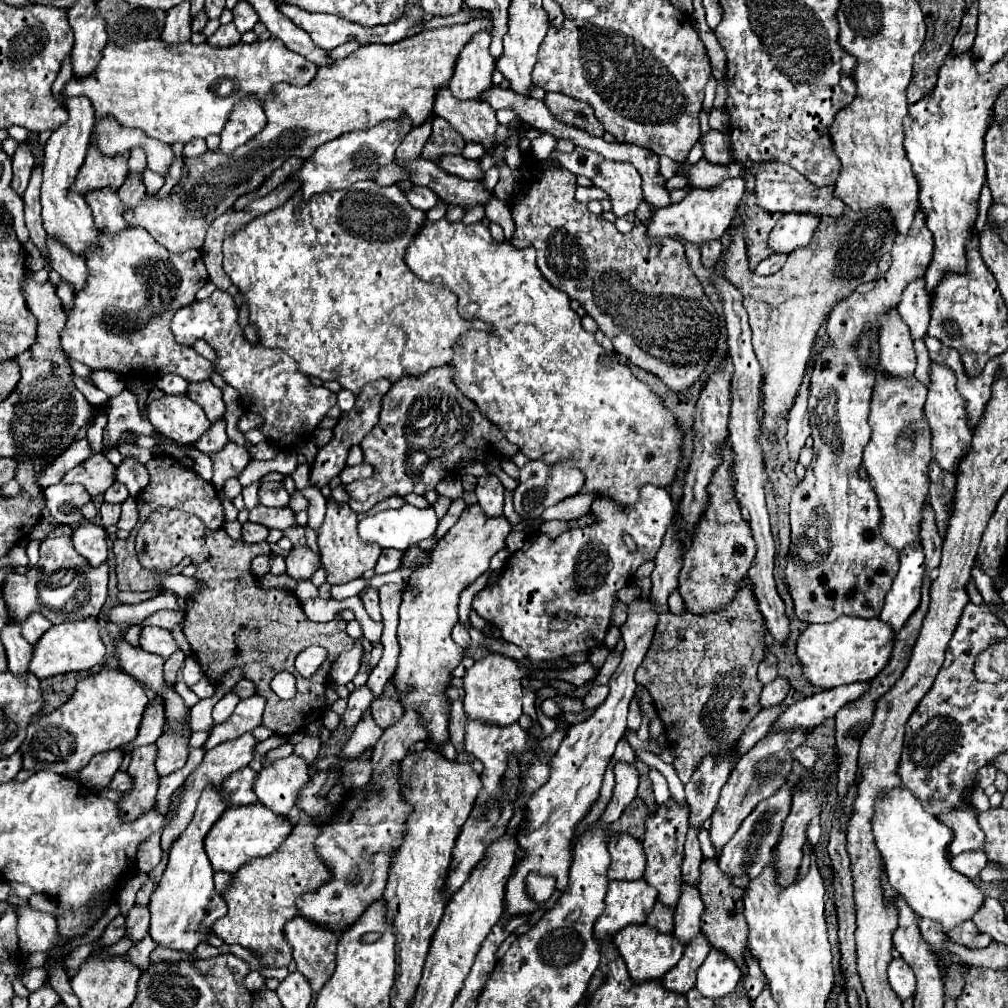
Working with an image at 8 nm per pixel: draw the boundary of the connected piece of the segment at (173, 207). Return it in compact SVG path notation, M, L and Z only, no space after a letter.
M471 19L469 23L463 23L463 25L429 29L393 45L375 45L375 43L363 45L351 55L347 55L345 59L339 59L329 67L319 67L315 79L305 87L279 83L277 95L273 95L273 99L265 99L263 103L267 125L259 135L255 135L249 143L241 145L237 151L229 155L221 151L205 151L201 157L185 157L181 183L177 183L171 189L175 193L169 193L163 199L155 199L153 195L147 195L145 199L141 199L137 207L125 209L125 221L129 225L139 225L145 231L149 231L153 239L161 243L163 247L167 247L169 251L181 253L185 249L201 249L209 223L213 223L213 219L217 219L219 215L227 213L229 207L233 207L233 203L241 195L255 193L265 183L265 179L277 167L285 163L285 159L289 157L307 159L323 143L333 141L339 135L353 131L353 129L371 129L385 119L397 121L401 119L403 111L409 115L413 125L421 125L423 121L427 121L427 117L433 117L435 93L441 85L447 85L449 79L453 77L453 67L455 67L455 59L459 51L477 31L491 29L491 27L493 27L491 19Z

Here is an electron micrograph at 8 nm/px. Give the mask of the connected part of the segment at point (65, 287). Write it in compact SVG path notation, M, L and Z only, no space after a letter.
M61 280L59 285L56 287L56 293L61 300L63 307L66 309L71 308L71 303L73 303L74 299L73 287Z

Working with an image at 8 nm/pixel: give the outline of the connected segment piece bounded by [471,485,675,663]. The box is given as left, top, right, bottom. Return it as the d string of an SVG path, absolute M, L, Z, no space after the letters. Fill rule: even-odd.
M647 485L641 487L639 499L633 505L623 505L609 497L595 497L595 501L591 503L591 515L593 523L563 531L553 541L543 533L527 537L523 549L515 551L507 559L499 579L473 597L471 609L485 621L497 625L503 639L521 647L533 663L555 661L557 657L567 657L577 651L591 651L599 645L597 639L605 639L611 623L611 609L615 605L615 593L629 583L629 577L635 575L641 563L653 561L653 555L659 551L667 527L673 523L675 505L667 489ZM625 531L637 545L633 553L623 541Z

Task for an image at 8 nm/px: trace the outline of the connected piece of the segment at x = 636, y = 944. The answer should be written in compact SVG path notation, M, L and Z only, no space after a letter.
M645 923L621 929L613 937L613 943L617 945L619 955L625 959L627 971L635 983L661 979L671 967L677 965L677 961L683 957L683 951L685 951L685 943L681 943L681 939L677 939L673 933L659 933L657 929L651 929Z

